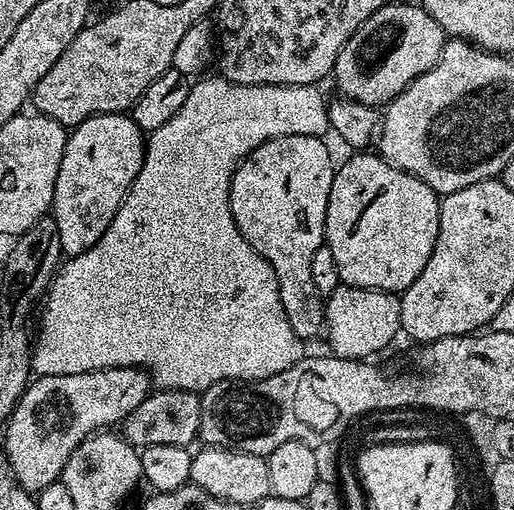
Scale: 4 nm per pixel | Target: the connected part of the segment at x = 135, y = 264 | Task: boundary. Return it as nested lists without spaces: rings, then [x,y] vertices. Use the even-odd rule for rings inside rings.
[[[221,78],[201,80],[191,83],[188,98],[184,101],[184,106],[176,110],[172,122],[164,122],[160,130],[149,133],[144,144],[146,157],[142,159],[140,174],[136,174],[136,182],[132,182],[108,230],[104,230],[102,237],[90,247],[89,252],[69,257],[54,273],[41,309],[42,325],[36,328],[36,343],[32,348],[32,368],[38,376],[84,374],[101,368],[141,368],[149,372],[151,381],[159,389],[175,388],[201,394],[208,386],[221,380],[263,380],[272,374],[280,374],[280,370],[288,370],[288,366],[302,359],[304,344],[299,340],[296,330],[292,330],[288,314],[284,314],[276,274],[272,266],[268,266],[266,259],[252,250],[232,218],[230,179],[234,177],[238,163],[249,156],[253,148],[259,148],[272,138],[296,134],[325,137],[331,131],[327,97],[322,97],[317,92],[317,87],[308,84],[233,84],[232,81]]]

